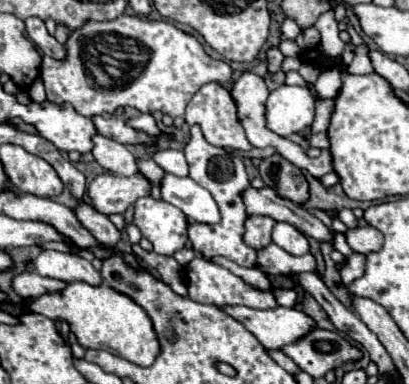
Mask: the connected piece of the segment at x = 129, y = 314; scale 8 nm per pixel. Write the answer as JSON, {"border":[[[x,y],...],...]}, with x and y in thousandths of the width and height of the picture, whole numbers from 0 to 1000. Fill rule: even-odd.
{"border":[[[183,732],[164,742],[154,758],[100,768],[86,789],[71,794],[71,805],[130,836],[159,831],[174,846],[174,867],[183,867],[193,898],[208,909],[252,904],[345,956],[374,951],[379,930],[394,919],[394,893],[384,888],[369,826],[320,773],[306,773],[306,763],[286,763],[262,742],[232,747]]]}

